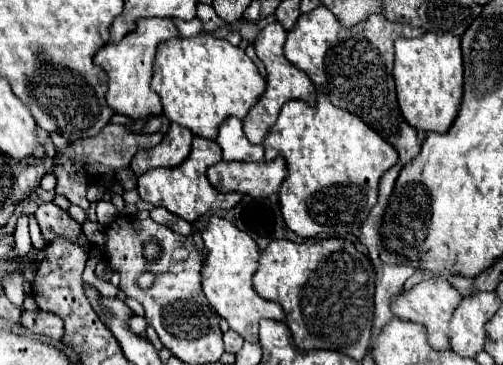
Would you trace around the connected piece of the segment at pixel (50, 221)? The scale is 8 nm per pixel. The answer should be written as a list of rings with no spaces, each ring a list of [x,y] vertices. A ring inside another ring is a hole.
[[[40,203],[38,209],[34,211],[34,217],[42,229],[42,235],[46,239],[46,243],[54,241],[56,237],[64,235],[66,239],[72,239],[78,243],[78,233],[80,233],[80,223],[76,223],[74,219],[70,219],[70,215],[66,211],[62,211],[58,205],[54,203]]]

